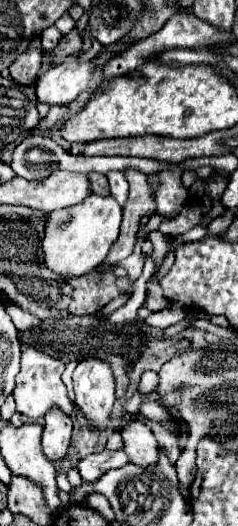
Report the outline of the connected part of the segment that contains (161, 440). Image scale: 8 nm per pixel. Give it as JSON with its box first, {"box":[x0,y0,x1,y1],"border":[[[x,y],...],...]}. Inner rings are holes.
{"box":[132,413,180,467],"border":[[[136,413],[132,419],[138,419],[138,421],[142,421],[144,425],[148,425],[148,429],[152,429],[152,433],[154,433],[154,437],[156,437],[156,441],[158,441],[158,447],[164,449],[166,457],[170,457],[170,461],[174,461],[174,467],[176,467],[176,461],[178,461],[178,457],[180,457],[178,441],[176,441],[166,429],[162,429],[162,425],[146,419],[142,413]]]}

